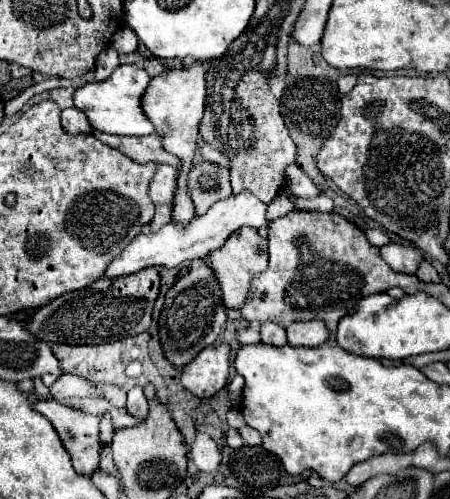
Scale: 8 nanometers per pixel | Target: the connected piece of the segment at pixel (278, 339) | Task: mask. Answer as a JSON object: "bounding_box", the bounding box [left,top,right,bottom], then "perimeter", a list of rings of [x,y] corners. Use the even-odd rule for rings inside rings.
{"bounding_box":[261,323,287,345],"perimeter":[[[261,323],[261,341],[263,343],[271,343],[271,345],[285,345],[287,337],[285,337],[285,329],[277,323]]]}

